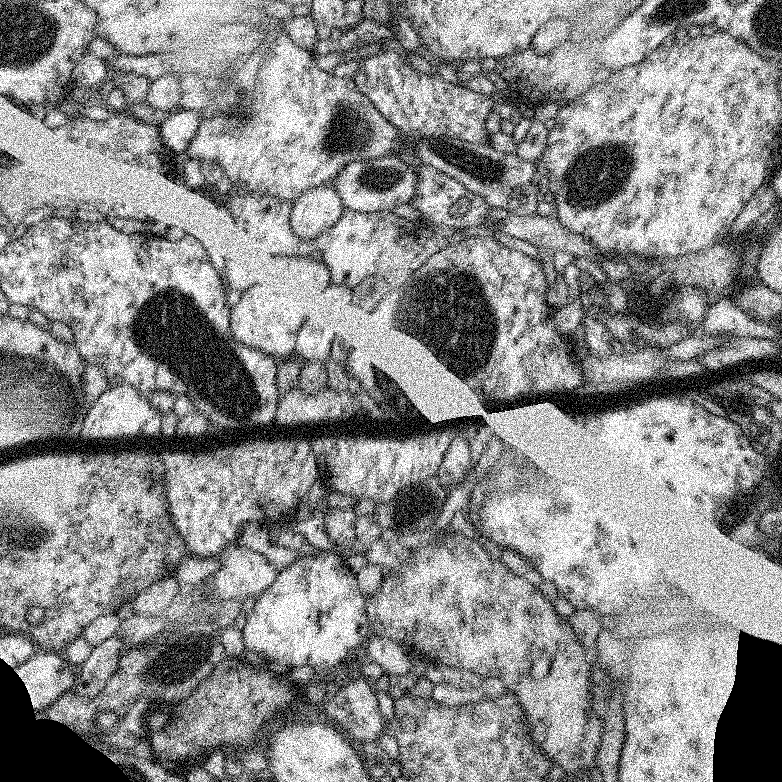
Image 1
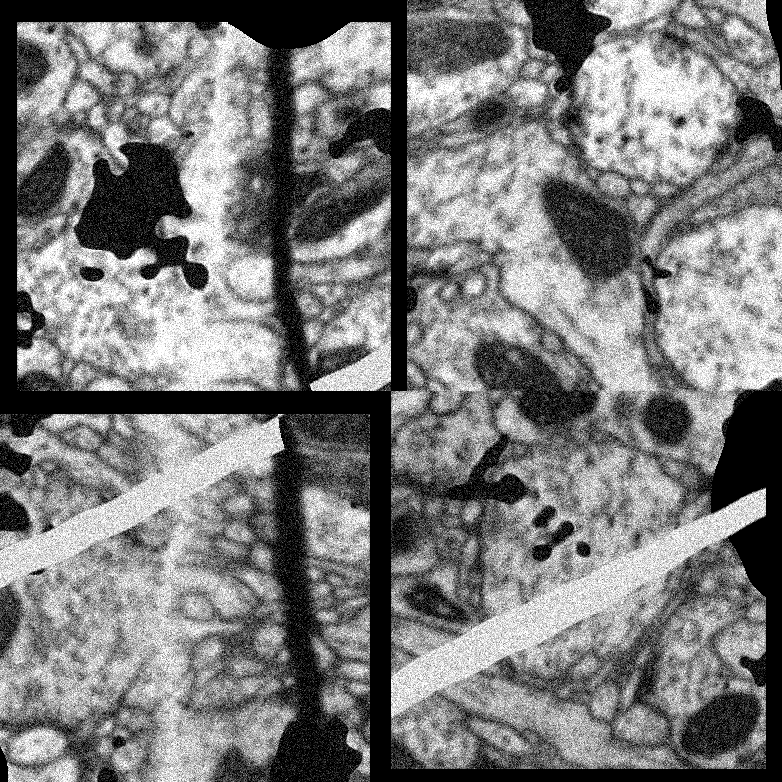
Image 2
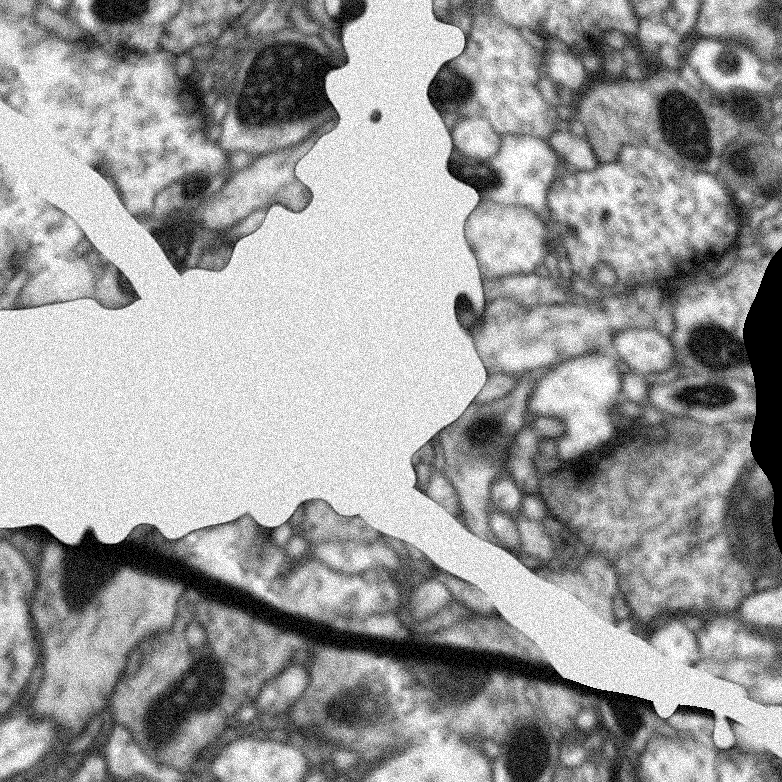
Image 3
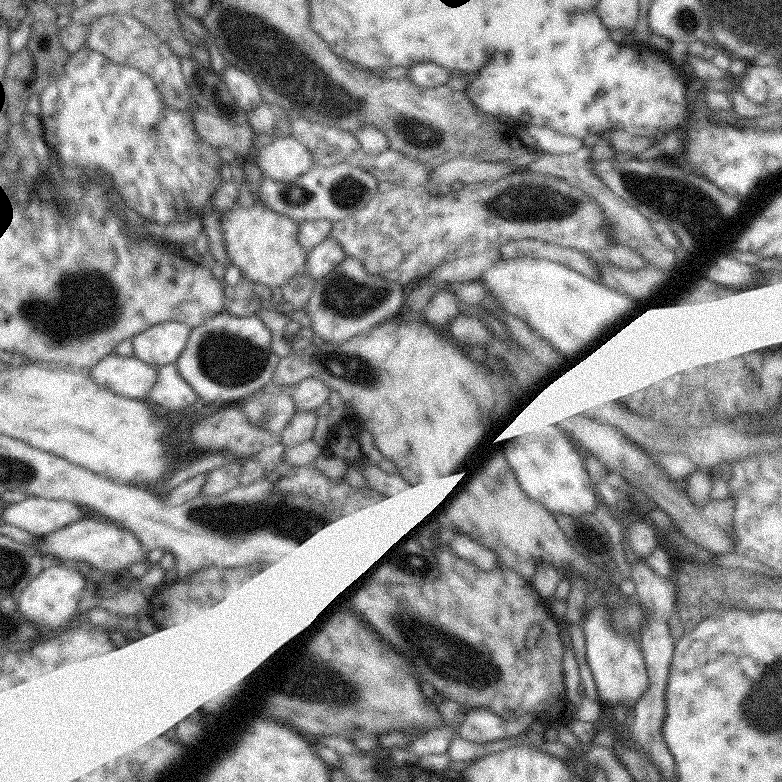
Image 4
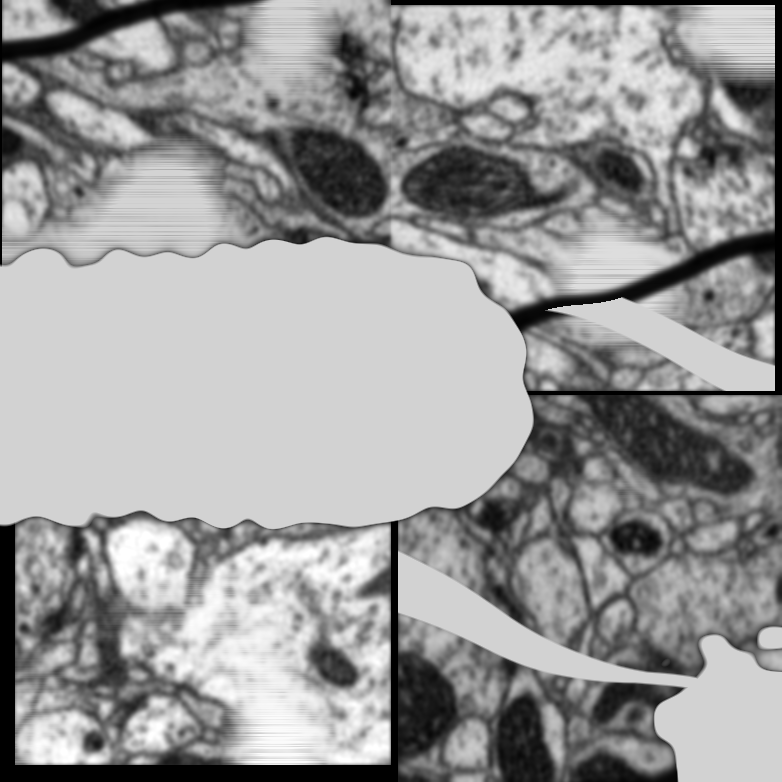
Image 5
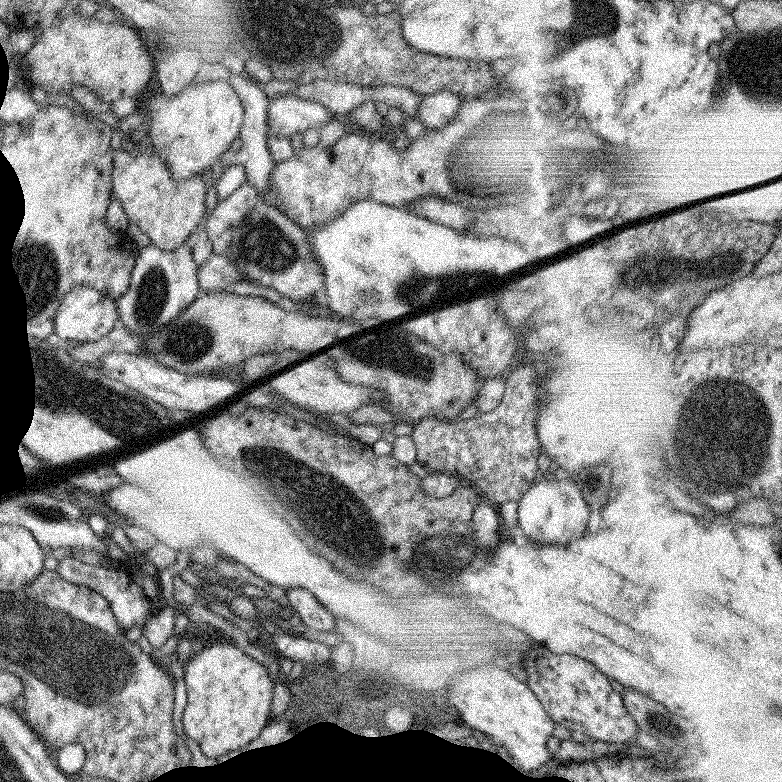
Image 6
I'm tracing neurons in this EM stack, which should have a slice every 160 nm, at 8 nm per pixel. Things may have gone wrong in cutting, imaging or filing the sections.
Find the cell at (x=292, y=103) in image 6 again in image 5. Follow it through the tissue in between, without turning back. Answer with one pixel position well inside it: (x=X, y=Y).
(x=716, y=536)

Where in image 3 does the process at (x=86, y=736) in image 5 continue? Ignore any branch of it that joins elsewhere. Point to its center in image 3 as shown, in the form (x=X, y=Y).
(x=271, y=770)

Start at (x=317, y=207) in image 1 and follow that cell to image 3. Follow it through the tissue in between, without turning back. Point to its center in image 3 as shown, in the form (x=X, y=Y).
(x=476, y=139)

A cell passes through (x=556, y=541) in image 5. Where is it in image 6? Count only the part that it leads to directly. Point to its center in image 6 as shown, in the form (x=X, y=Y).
(x=170, y=214)

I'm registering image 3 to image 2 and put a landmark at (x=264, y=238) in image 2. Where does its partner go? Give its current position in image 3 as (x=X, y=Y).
(x=449, y=102)

